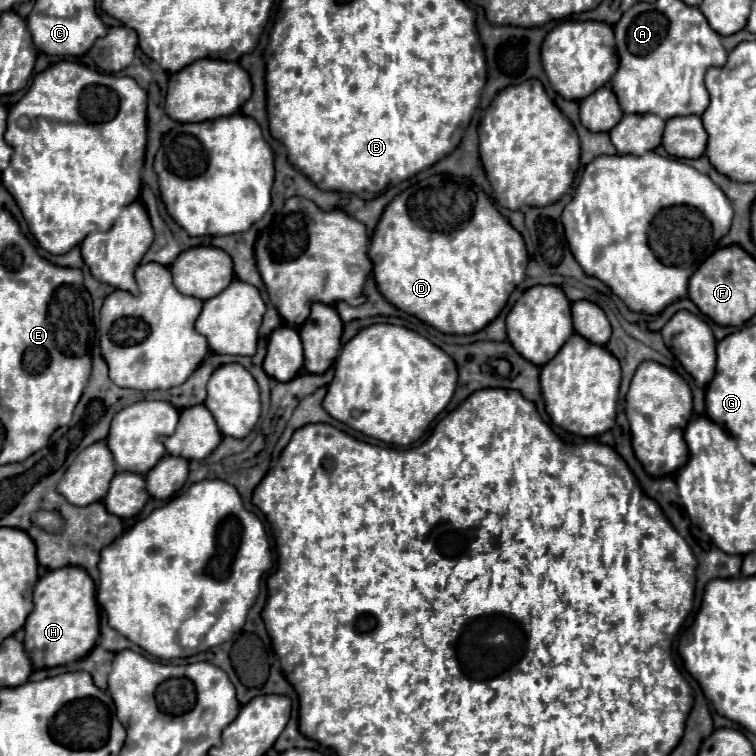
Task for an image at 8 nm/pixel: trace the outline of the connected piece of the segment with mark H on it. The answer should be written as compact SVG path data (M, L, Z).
M82 567L48 571L34 587L34 609L24 625L24 649L38 669L74 663L90 653L100 635L96 589Z

